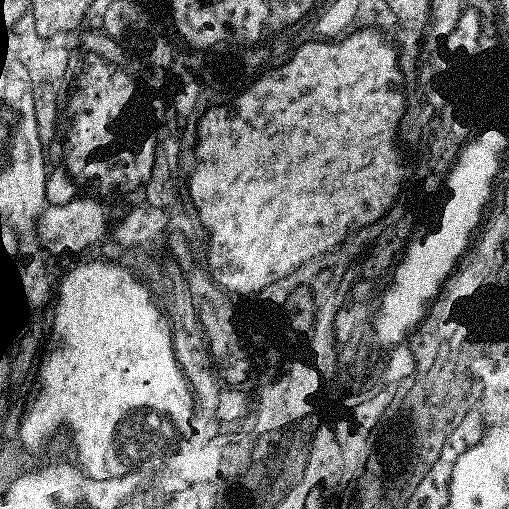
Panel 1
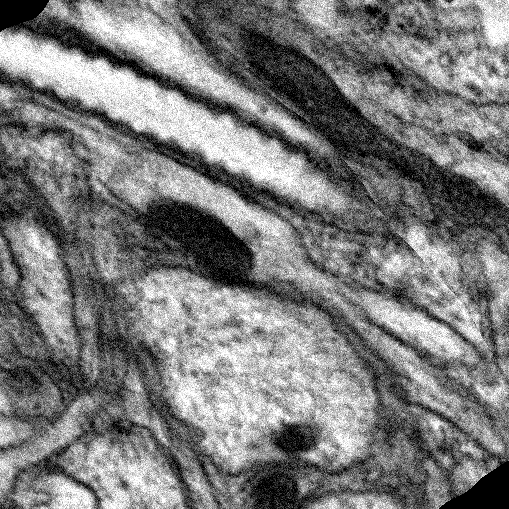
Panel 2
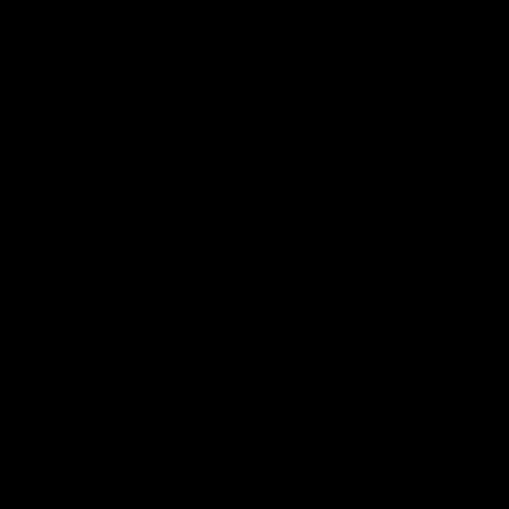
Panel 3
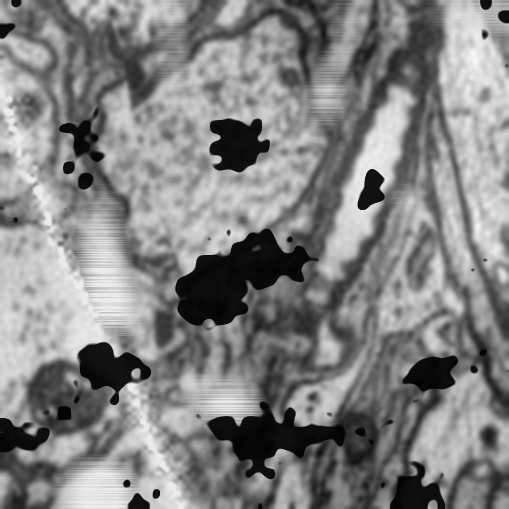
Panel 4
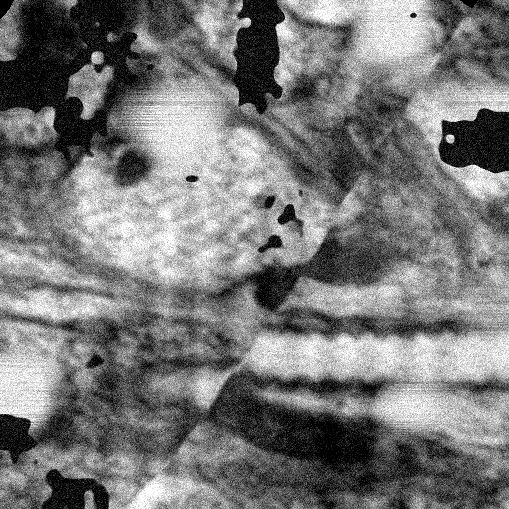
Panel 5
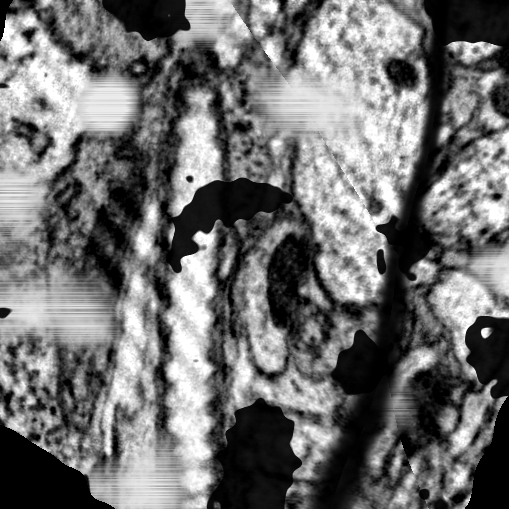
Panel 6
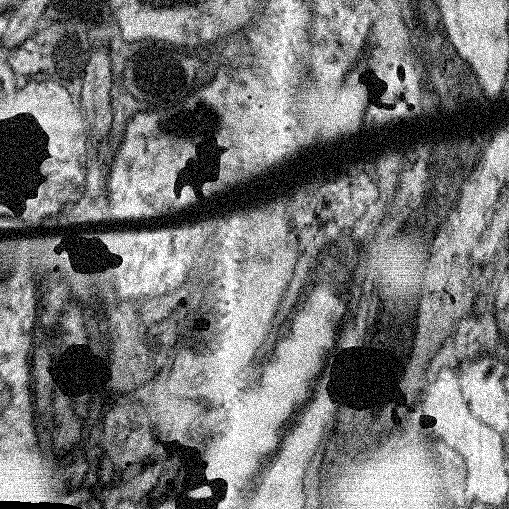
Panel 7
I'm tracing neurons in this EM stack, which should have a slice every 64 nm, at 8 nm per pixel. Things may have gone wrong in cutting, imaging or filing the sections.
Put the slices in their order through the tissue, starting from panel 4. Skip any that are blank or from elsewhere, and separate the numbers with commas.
4, 1, 6, 5, 2, 7

